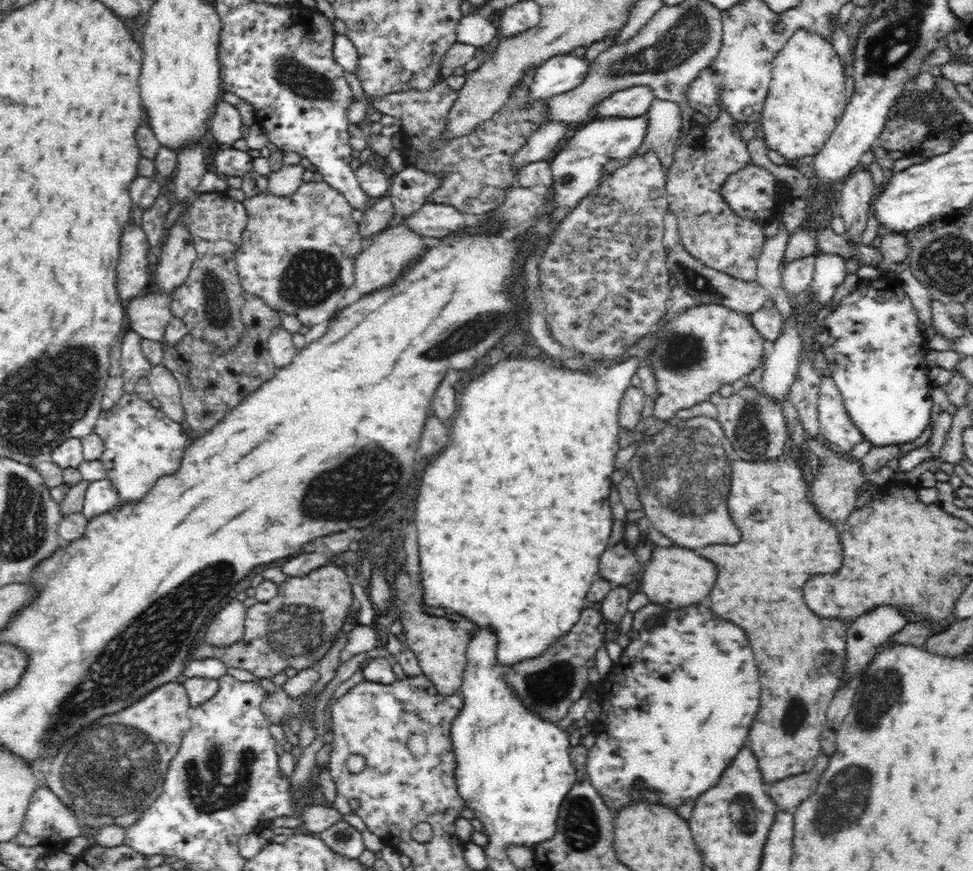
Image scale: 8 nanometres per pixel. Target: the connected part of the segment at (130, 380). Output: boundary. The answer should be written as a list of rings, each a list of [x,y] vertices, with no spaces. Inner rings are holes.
[[[134,331],[126,332],[122,338],[121,364],[123,369],[123,389],[126,393],[135,392],[135,384],[140,378],[150,375],[152,366],[142,352],[143,339]]]

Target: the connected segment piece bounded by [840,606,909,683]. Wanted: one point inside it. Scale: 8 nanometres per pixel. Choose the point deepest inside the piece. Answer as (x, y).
(866, 634)

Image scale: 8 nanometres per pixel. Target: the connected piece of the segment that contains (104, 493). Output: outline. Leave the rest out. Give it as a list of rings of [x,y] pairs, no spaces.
[[[110,479],[95,480],[88,484],[83,502],[82,513],[86,519],[103,515],[119,506],[118,491]]]

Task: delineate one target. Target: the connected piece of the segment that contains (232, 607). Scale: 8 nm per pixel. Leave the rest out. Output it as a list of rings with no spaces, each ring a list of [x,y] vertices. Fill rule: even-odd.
[[[232,599],[232,602],[222,608],[219,612],[216,613],[208,628],[206,628],[206,633],[204,634],[205,642],[208,644],[220,646],[232,646],[234,642],[238,640],[243,640],[244,636],[244,624],[245,616],[247,612],[247,607],[243,602],[238,601],[237,599]]]

